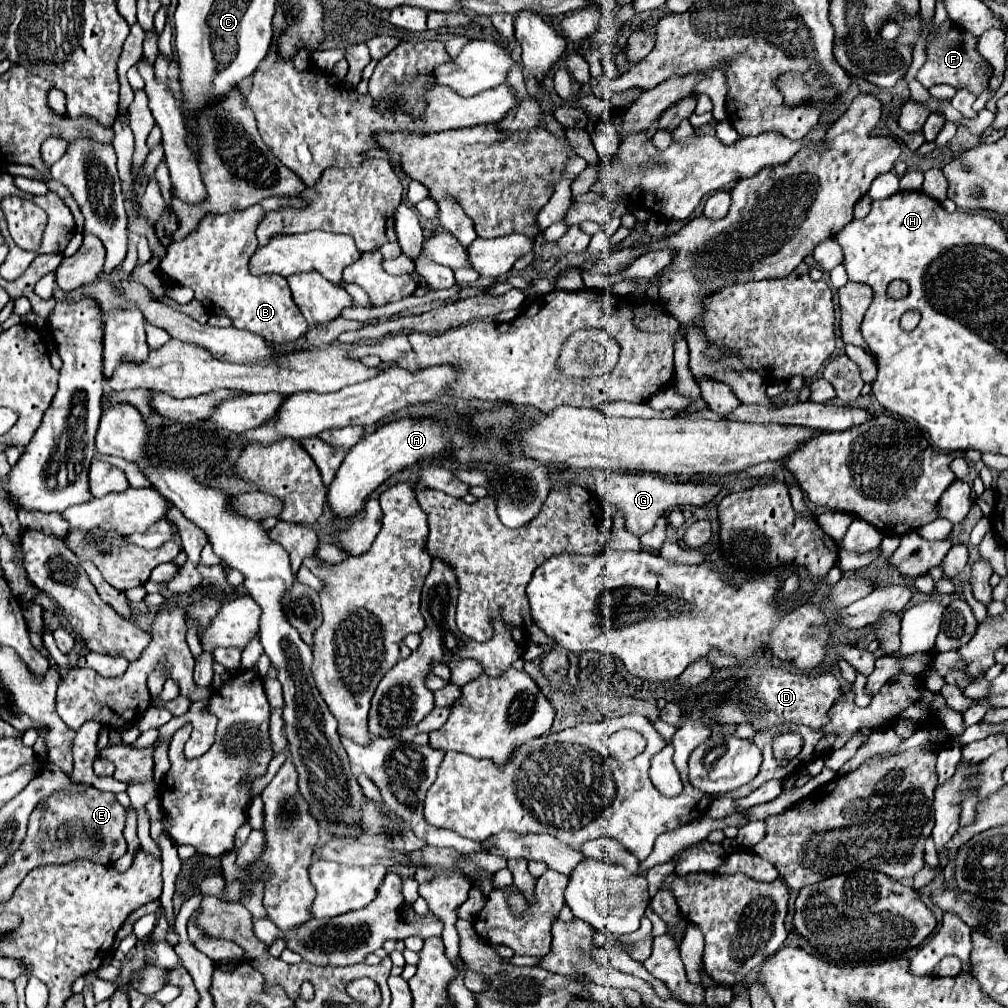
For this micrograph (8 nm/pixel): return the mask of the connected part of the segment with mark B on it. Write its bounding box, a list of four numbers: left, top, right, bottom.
[159,205,307,345]

